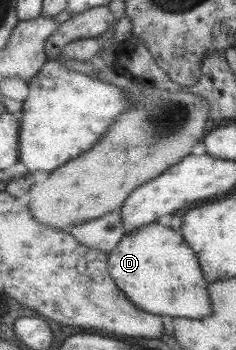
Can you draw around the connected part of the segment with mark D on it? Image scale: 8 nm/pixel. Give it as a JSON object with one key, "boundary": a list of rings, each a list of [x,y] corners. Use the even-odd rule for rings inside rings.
{"boundary":[[[157,222],[127,231],[107,255],[107,268],[116,286],[140,309],[152,315],[172,318],[200,319],[210,315],[206,293],[207,281],[200,271],[192,249],[182,241],[180,233]]]}

